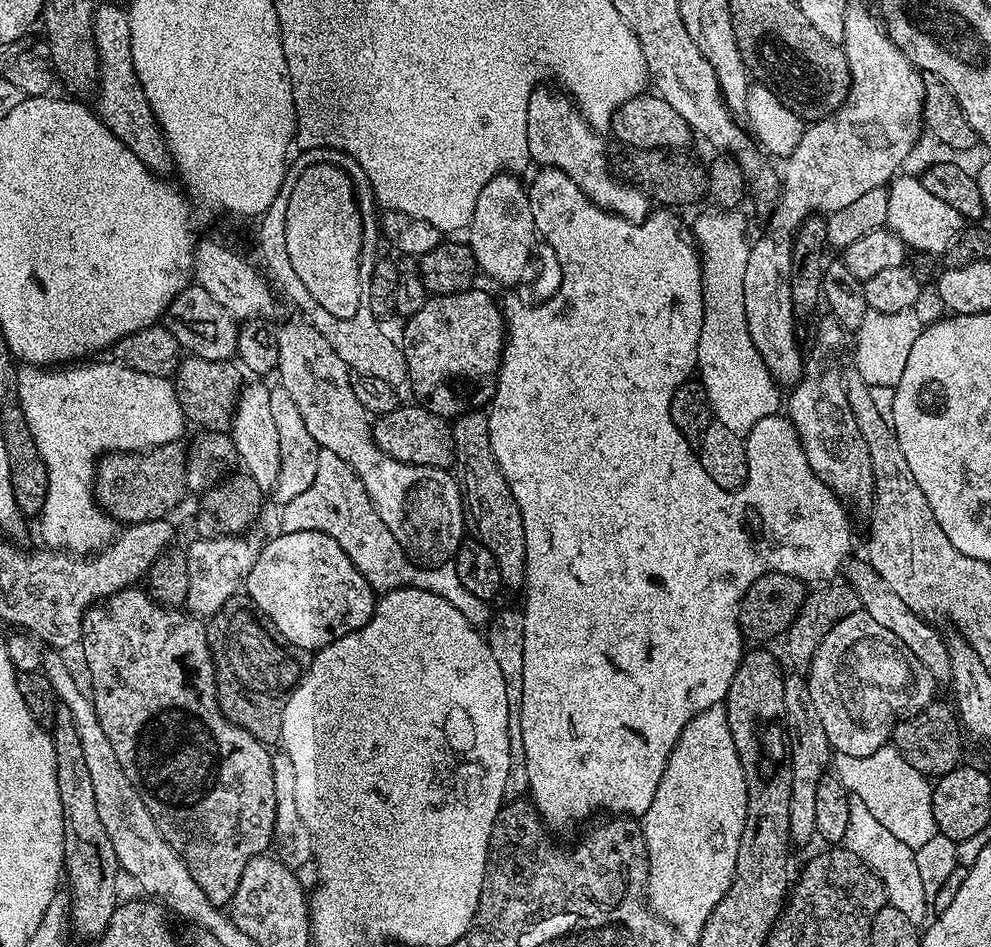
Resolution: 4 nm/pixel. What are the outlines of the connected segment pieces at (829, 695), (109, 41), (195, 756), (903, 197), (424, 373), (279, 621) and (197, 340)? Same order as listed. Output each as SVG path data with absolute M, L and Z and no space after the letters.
M866 611L843 616L832 627L812 657L806 676L829 749L837 748L841 757L866 758L889 743L893 728L910 715L908 680L916 684L922 676L916 666L908 672L908 662L907 646Z
M101 3L93 14L92 28L99 56L98 88L101 92L98 115L108 129L119 136L149 170L164 174L170 168L170 156L166 151L166 141L160 131L160 124L156 121L154 110L134 70L127 11L121 5L119 8L116 4Z
M140 586L123 588L113 596L105 596L83 613L82 634L79 647L84 648L84 664L88 667L88 676L92 679L90 697L101 723L103 733L114 746L114 754L118 754L118 762L122 762L122 770L126 770L126 778L144 797L146 806L152 811L156 824L160 827L160 834L165 842L186 862L194 882L202 886L202 894L210 898L210 902L217 906L231 905L234 890L238 890L238 878L242 878L242 870L252 856L269 851L273 843L272 826L274 824L274 770L272 769L273 753L269 745L262 743L254 734L242 730L242 726L231 724L220 708L220 699L216 693L216 667L212 661L212 652L208 649L208 629L205 621L199 616L180 606L165 606L157 602Z
M897 174L887 185L888 218L887 227L896 233L896 237L909 249L917 248L920 252L947 253L952 243L957 240L966 221L954 210L954 206L946 206L934 194L926 191L926 186L915 175Z
M473 286L466 292L450 294L449 296L432 296L418 310L418 314L407 317L404 328L402 347L408 361L408 384L416 391L415 399L423 402L434 414L445 418L455 418L469 411L468 384L476 388L497 375L500 367L500 357L504 351L506 325L504 314L499 303L492 301L488 292L479 292L479 287Z
M280 532L264 545L258 562L250 570L246 581L246 595L260 615L265 617L273 629L289 645L305 648L308 654L330 646L338 638L351 632L358 632L366 622L370 622L376 608L377 593L367 581L358 566L354 564L346 550L330 536L321 532Z
M189 283L170 302L166 313L166 327L174 334L185 353L195 359L209 362L225 362L237 355L240 347L240 329L237 317L222 302L210 298L201 284Z

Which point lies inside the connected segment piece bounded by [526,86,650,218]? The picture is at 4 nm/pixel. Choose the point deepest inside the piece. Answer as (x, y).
(558, 137)

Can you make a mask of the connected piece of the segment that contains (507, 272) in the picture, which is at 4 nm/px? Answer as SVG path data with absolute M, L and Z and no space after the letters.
M501 174L490 178L486 186L482 186L482 194L478 194L478 202L474 206L472 223L467 229L467 243L470 245L476 267L481 273L493 276L500 284L516 284L524 276L524 271L528 268L528 259L532 256L532 235L538 232L534 222L534 214L530 210L528 201L528 190L525 181L520 181L521 177L516 174Z

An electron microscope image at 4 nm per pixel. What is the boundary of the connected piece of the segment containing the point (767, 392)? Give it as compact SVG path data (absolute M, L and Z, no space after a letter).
M708 220L699 235L708 239L708 256L706 252L704 321L696 351L698 380L708 395L715 423L747 434L762 418L775 416L782 408L778 381L766 366L763 352L752 341L746 322L744 279L750 240L741 231L728 232L728 224L716 224L716 220Z

